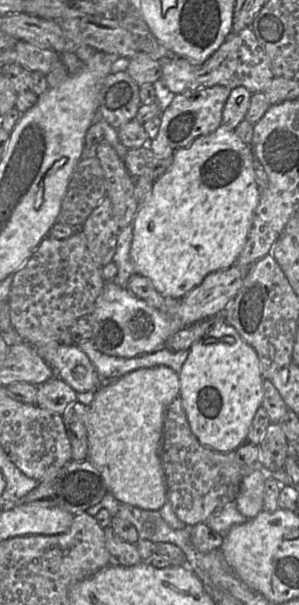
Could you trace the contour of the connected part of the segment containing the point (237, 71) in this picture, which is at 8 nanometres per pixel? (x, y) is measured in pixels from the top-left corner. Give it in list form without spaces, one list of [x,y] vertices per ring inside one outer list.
[[[250,26],[236,34],[231,33],[212,56],[201,65],[194,65],[188,60],[174,55],[169,55],[160,61],[162,66],[160,81],[174,94],[187,90],[205,89],[214,85],[225,86],[229,89],[245,87],[250,93],[255,94],[264,92],[274,79],[270,59]]]

